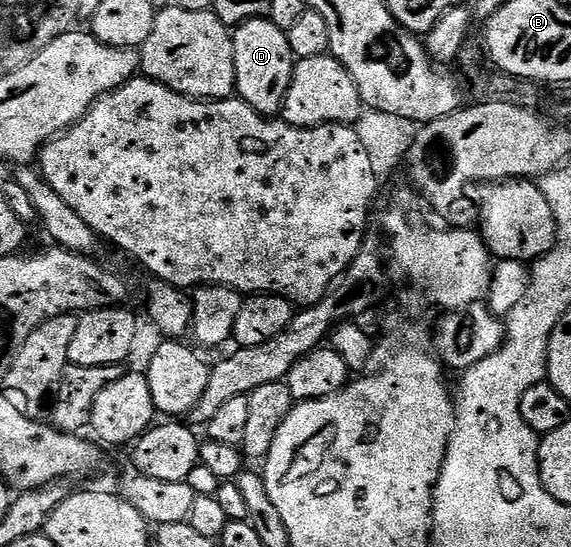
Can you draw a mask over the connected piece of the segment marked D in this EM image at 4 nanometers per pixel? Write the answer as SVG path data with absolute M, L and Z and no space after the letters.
M270 19L249 20L233 29L234 61L236 62L237 99L242 100L252 110L267 118L279 115L284 106L284 98L288 94L288 86L292 82L295 59L288 46L286 33L280 30Z

